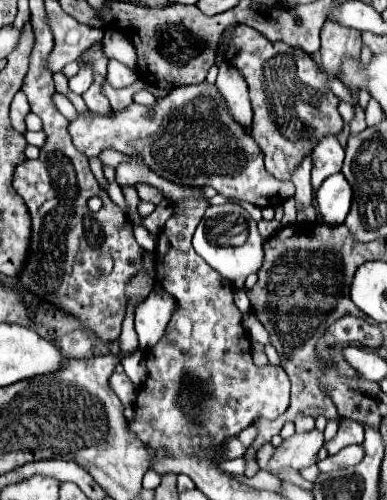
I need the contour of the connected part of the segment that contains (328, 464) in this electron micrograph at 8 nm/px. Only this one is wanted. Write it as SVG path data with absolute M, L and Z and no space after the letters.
M347 445L347 447L343 447L337 455L319 461L317 467L319 467L323 473L333 471L333 469L345 469L345 467L357 465L357 463L363 459L363 455L365 455L365 451L363 451L361 445Z

